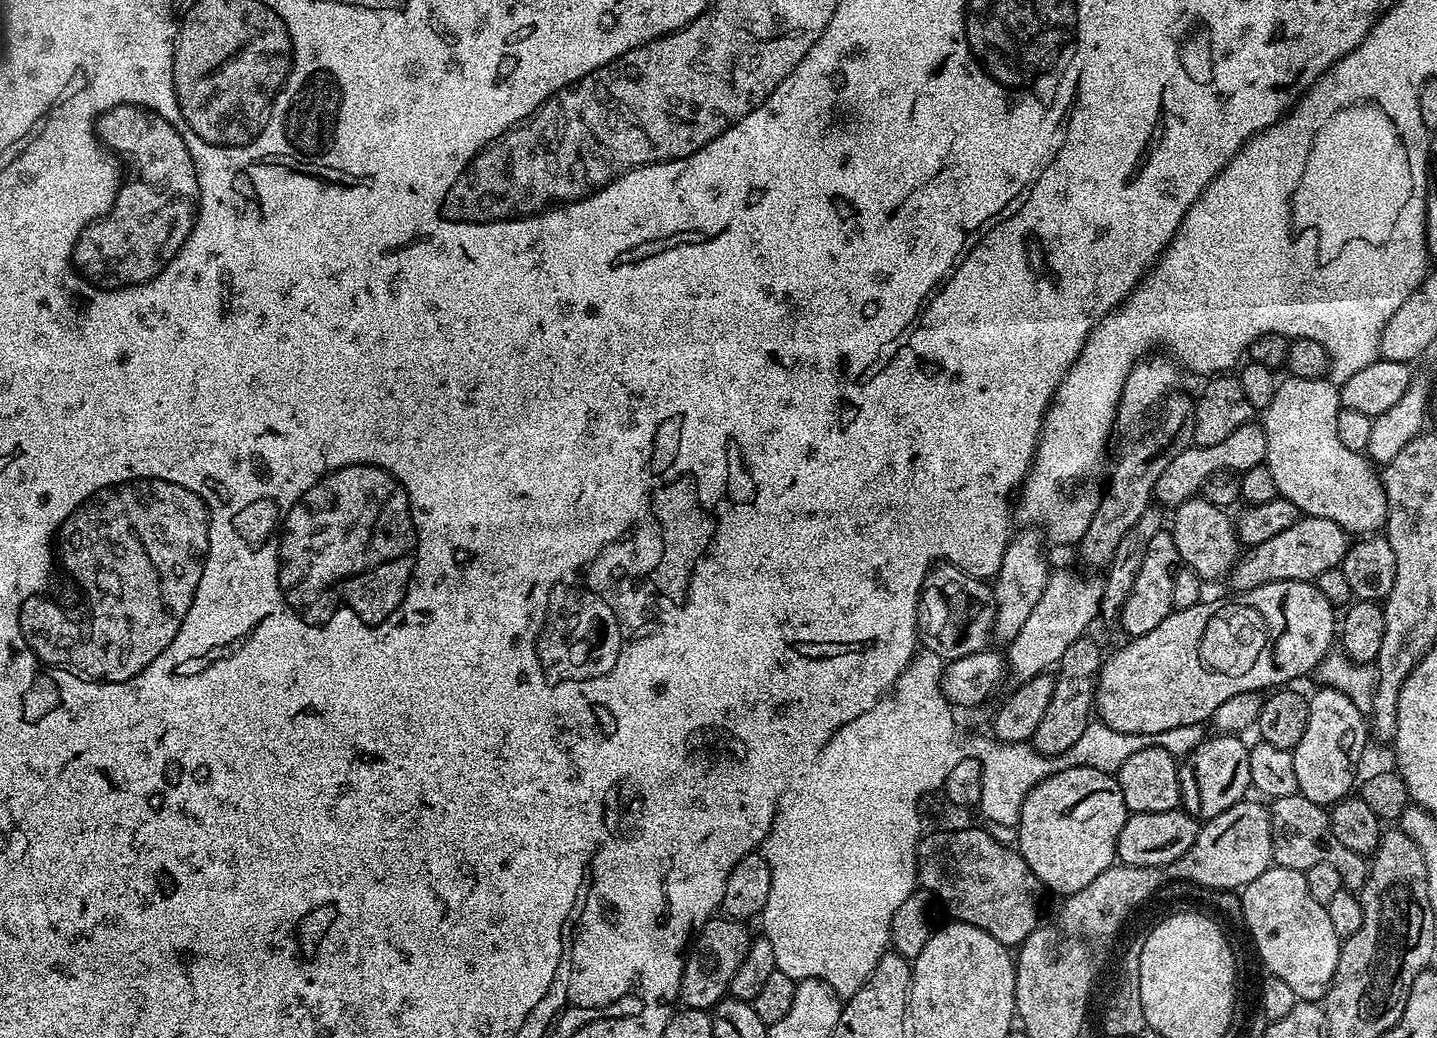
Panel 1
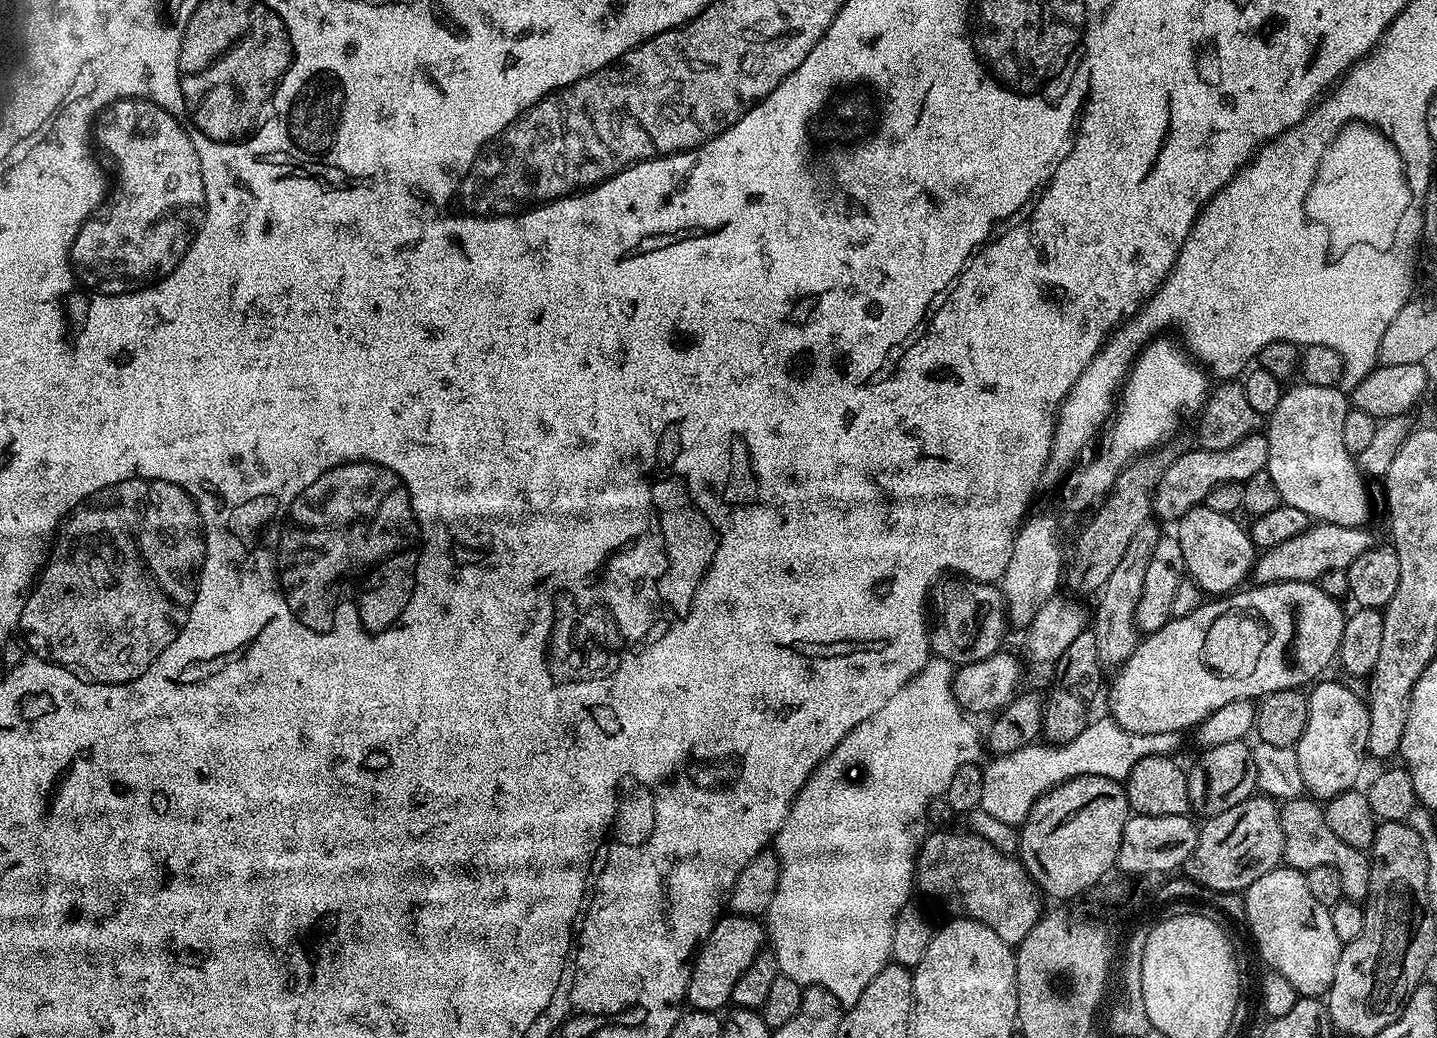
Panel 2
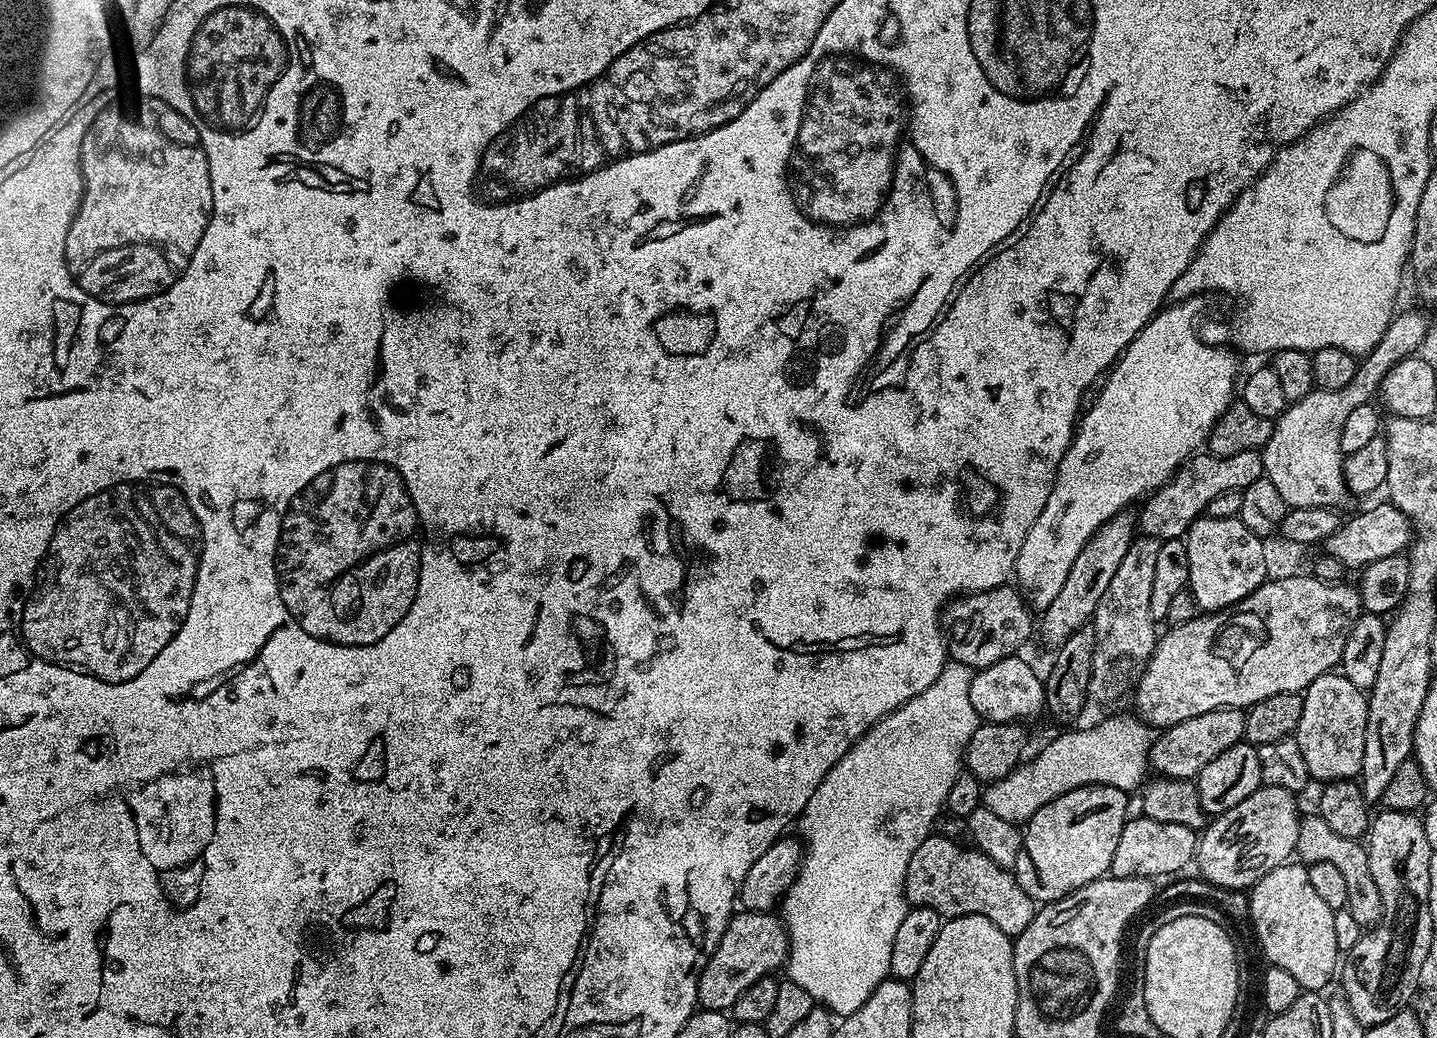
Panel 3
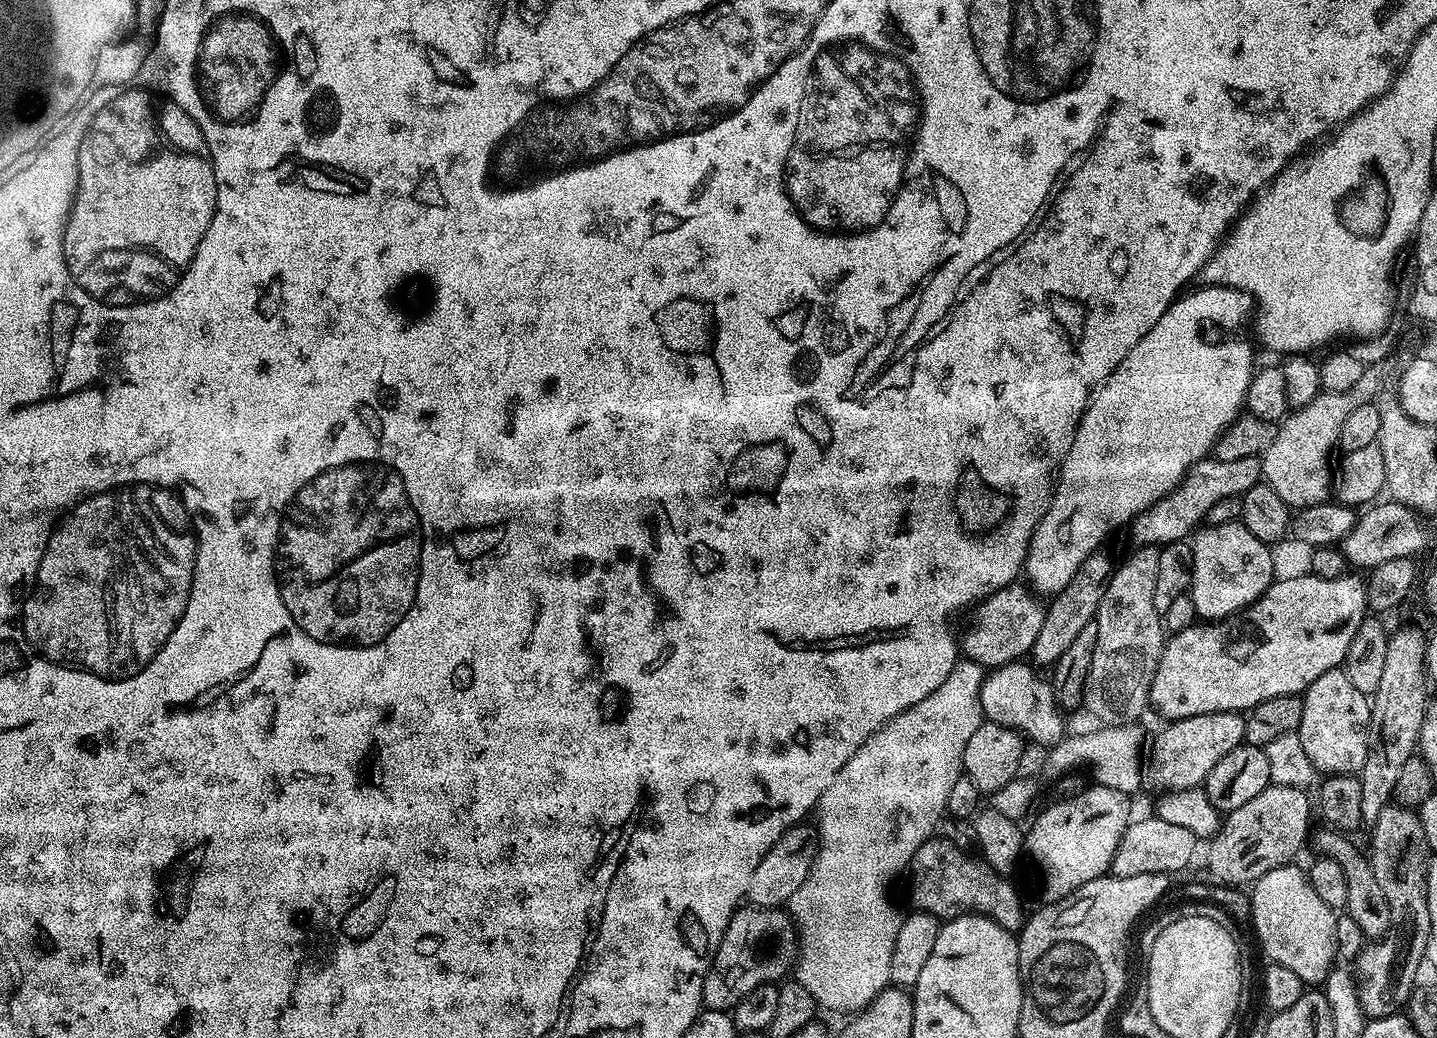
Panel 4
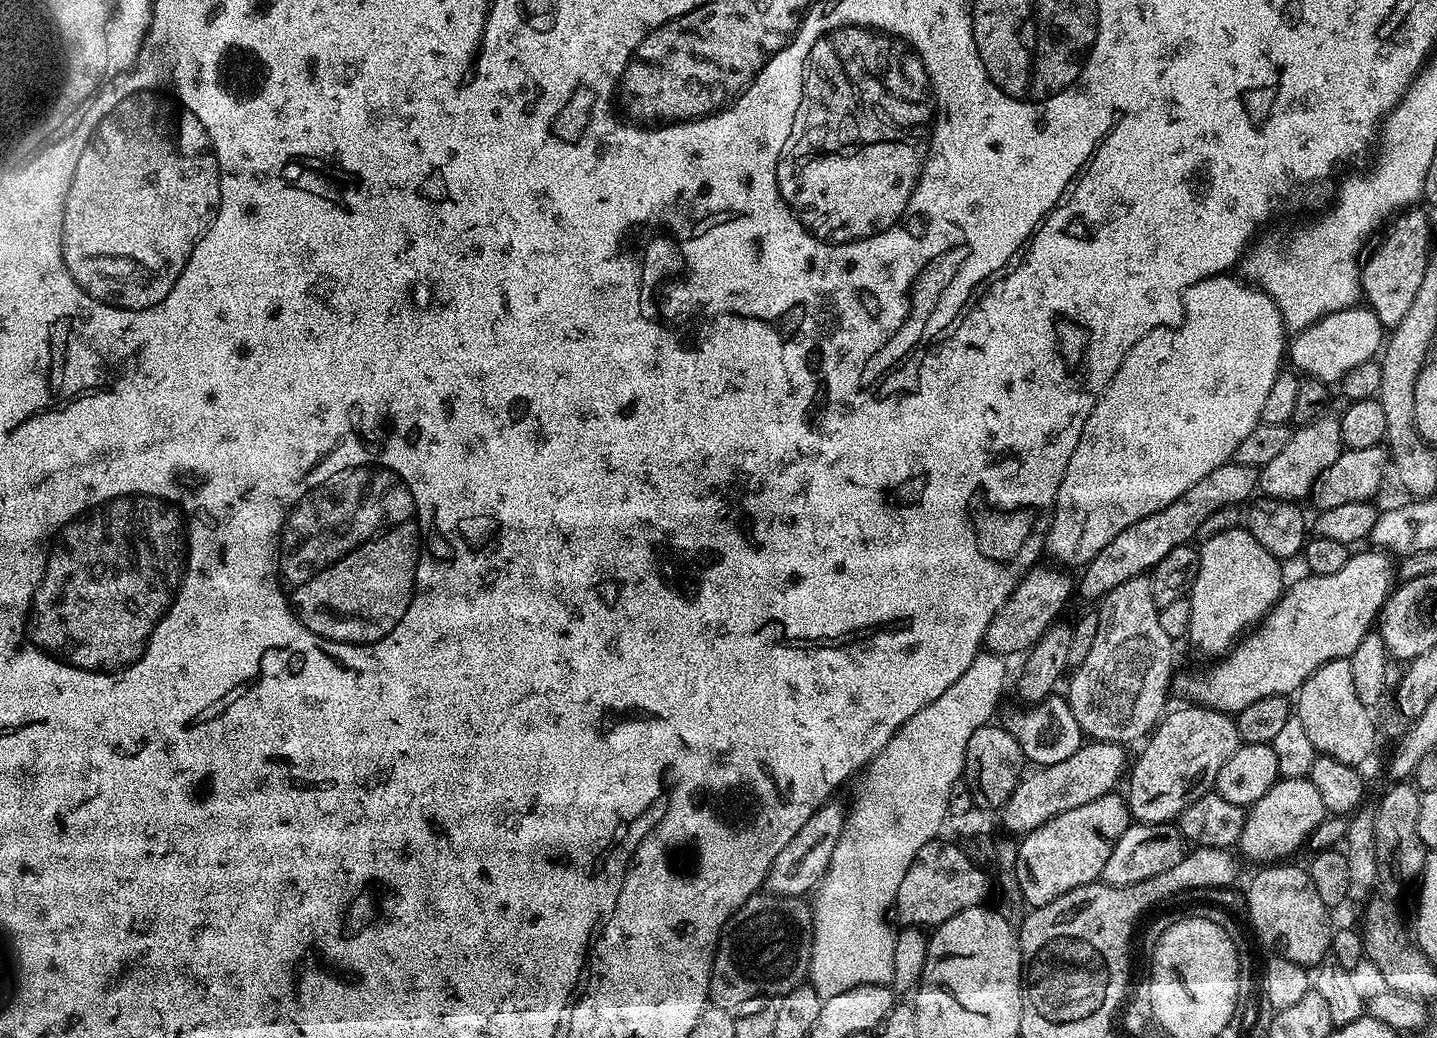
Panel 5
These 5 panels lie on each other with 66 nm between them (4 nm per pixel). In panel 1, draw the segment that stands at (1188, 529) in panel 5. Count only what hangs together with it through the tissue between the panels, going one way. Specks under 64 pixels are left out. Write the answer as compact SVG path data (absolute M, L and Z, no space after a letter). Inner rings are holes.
M1246 423L1234 434L1230 434L1226 442L1214 442L1214 446L1193 446L1182 450L1182 454L1178 454L1174 462L1170 462L1170 466L1166 466L1166 470L1162 470L1162 474L1158 477L1154 493L1155 503L1165 509L1175 510L1179 504L1197 495L1213 478L1227 472L1243 474L1246 470L1265 463L1267 458L1263 423Z

